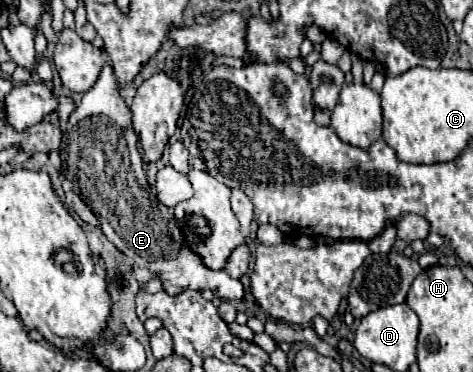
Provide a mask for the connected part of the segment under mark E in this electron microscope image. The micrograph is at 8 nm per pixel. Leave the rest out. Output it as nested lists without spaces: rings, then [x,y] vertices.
[[[106,63],[96,85],[84,93],[80,105],[70,115],[68,125],[64,129],[64,133],[68,137],[68,159],[66,159],[66,171],[64,173],[74,183],[74,191],[82,197],[82,201],[92,209],[92,213],[98,219],[108,221],[108,223],[102,223],[104,235],[116,245],[118,251],[124,253],[124,257],[132,263],[132,267],[134,269],[136,267],[148,269],[150,273],[154,273],[162,281],[162,289],[168,295],[174,297],[176,293],[184,293],[188,289],[196,289],[196,291],[198,289],[210,289],[216,297],[222,297],[222,299],[230,299],[230,301],[242,299],[242,295],[244,295],[242,283],[238,279],[232,279],[226,271],[208,269],[204,265],[204,261],[200,261],[200,255],[196,255],[196,253],[192,253],[192,249],[188,249],[188,241],[184,241],[184,235],[180,233],[180,225],[176,225],[174,213],[170,215],[170,209],[166,205],[160,205],[156,199],[150,199],[150,193],[138,185],[136,175],[130,167],[124,129],[118,125],[118,119],[130,119],[130,117],[124,117],[124,115],[128,115],[126,107],[128,105],[124,103],[124,99],[120,95],[114,69],[110,63]]]

